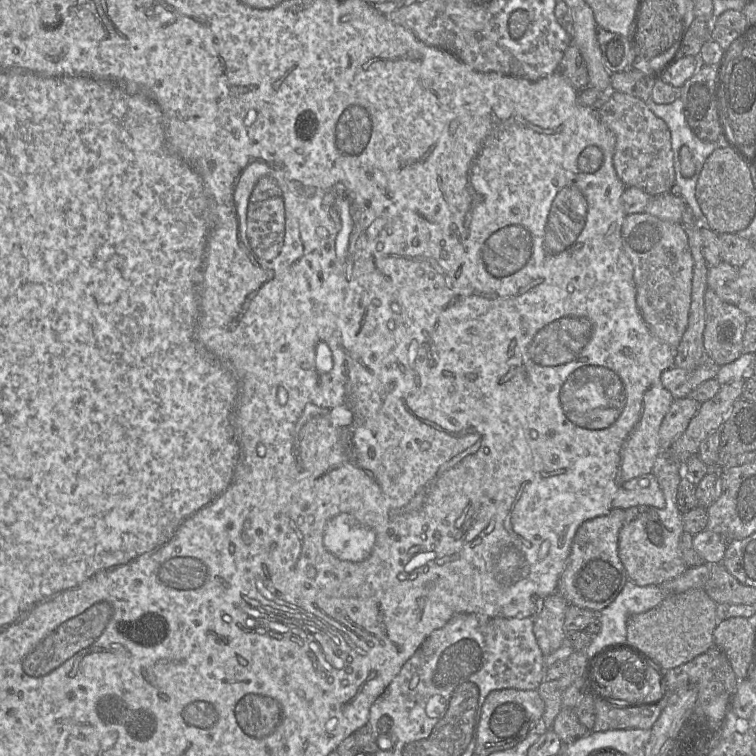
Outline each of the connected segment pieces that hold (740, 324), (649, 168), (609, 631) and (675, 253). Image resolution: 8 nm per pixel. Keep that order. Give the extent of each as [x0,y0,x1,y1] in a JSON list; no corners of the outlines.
[[703,287,748,366],[598,91,675,197],[586,579,667,655],[621,213,694,350]]

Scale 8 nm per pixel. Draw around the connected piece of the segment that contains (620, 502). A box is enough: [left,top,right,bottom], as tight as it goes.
[612,472,665,510]

